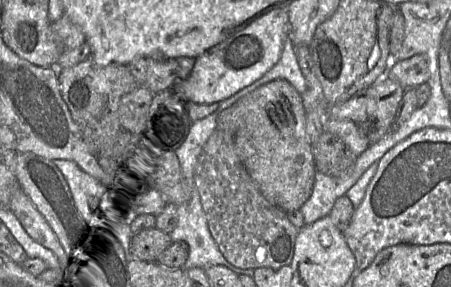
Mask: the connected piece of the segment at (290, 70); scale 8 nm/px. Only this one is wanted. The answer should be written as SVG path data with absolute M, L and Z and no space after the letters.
M290 33L284 43L283 50L278 62L275 64L275 66L272 67L272 69L266 72L260 79L255 81L255 89L273 80L286 80L297 90L299 94L302 94L306 90L306 81L300 70L300 66L298 64L298 59L296 55L296 47L290 38Z

